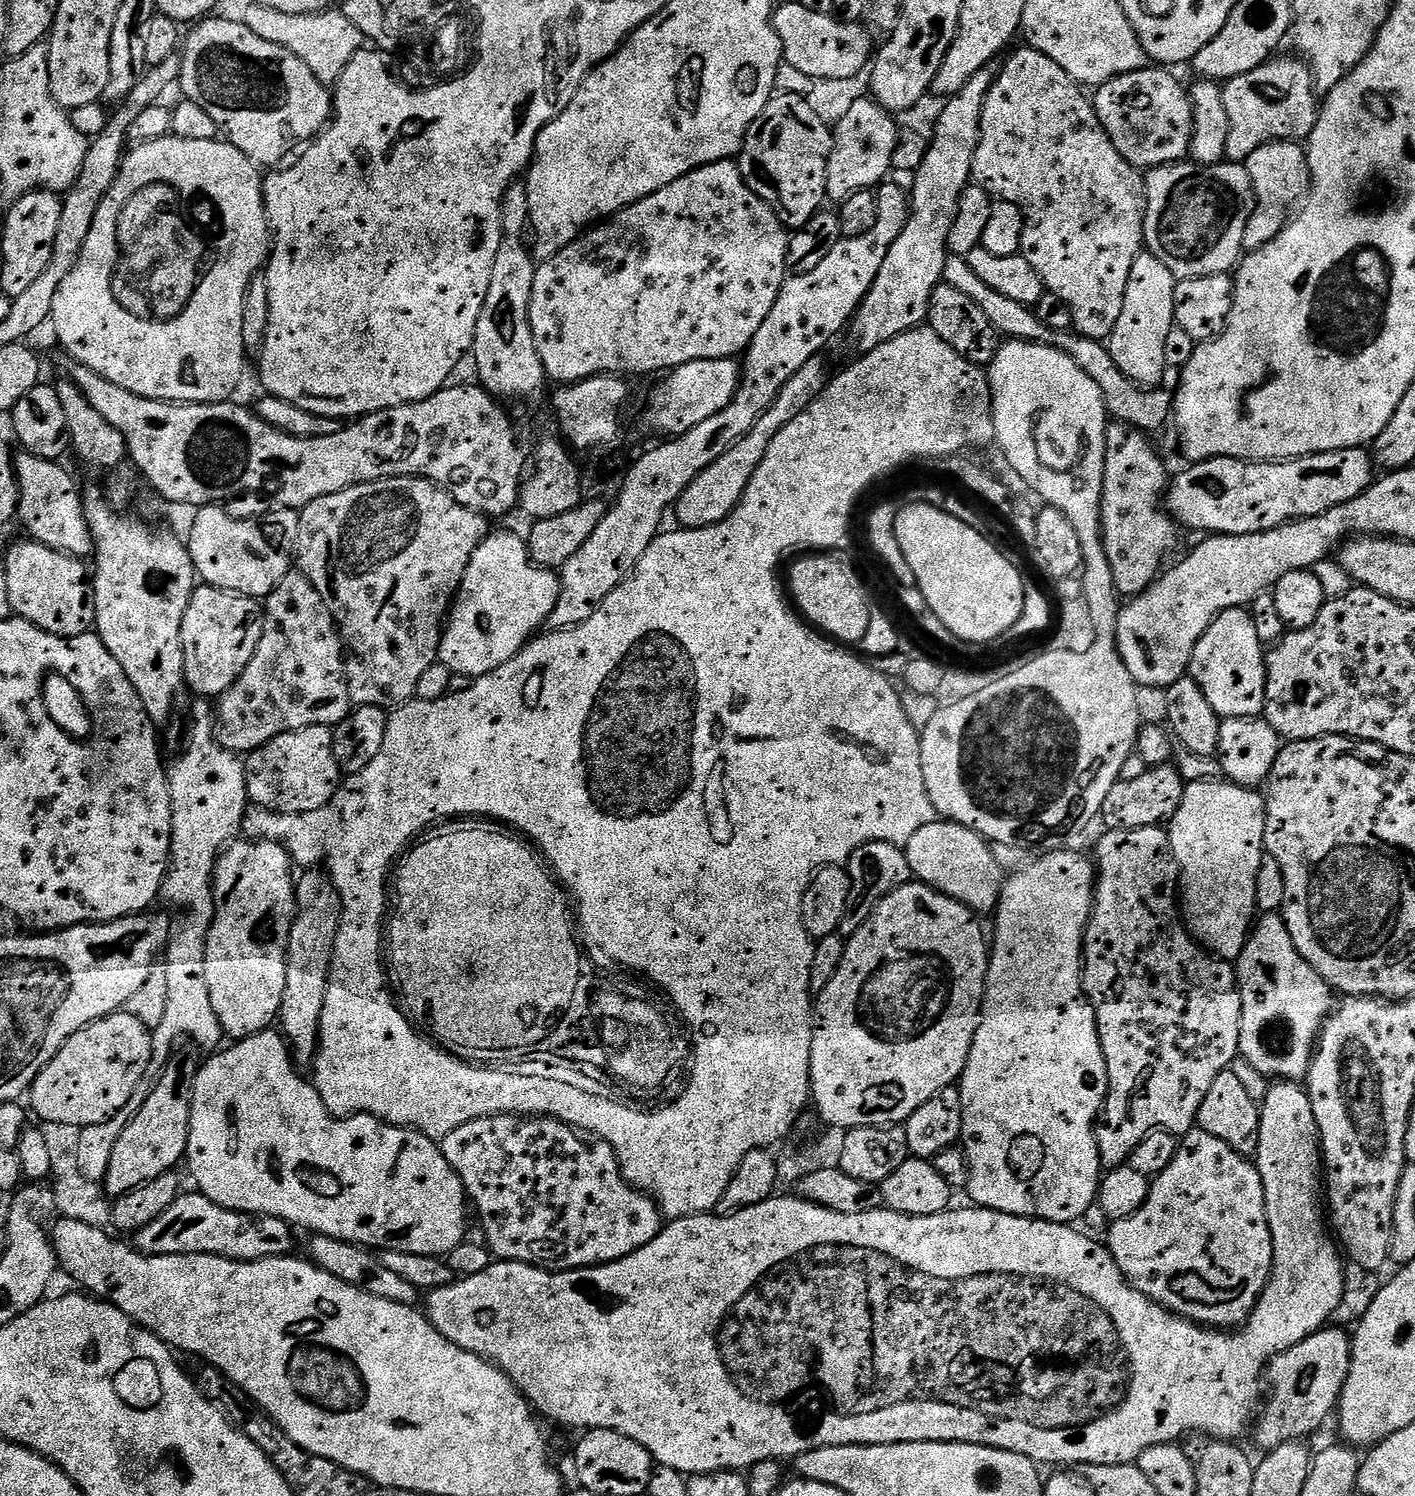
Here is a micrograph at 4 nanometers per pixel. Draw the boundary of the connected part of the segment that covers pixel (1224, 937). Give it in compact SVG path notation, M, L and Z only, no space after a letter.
M1220 780L1189 783L1184 789L1182 806L1178 806L1178 810L1172 815L1167 830L1172 853L1180 867L1180 883L1183 888L1182 919L1188 931L1192 933L1192 939L1198 944L1203 944L1209 952L1219 956L1220 959L1235 962L1239 960L1244 943L1248 941L1254 927L1254 917L1258 912L1256 879L1262 858L1266 855L1264 850L1266 800L1259 791Z

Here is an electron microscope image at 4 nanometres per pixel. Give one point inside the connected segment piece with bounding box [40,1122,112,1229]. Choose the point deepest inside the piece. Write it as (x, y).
(78, 1198)

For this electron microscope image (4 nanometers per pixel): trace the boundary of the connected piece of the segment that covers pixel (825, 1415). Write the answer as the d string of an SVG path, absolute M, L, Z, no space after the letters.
M1276 1082L1269 1087L1266 1098L1260 1104L1260 1129L1258 1130L1258 1146L1254 1157L1256 1168L1262 1174L1262 1186L1266 1194L1266 1210L1268 1211L1268 1221L1270 1222L1270 1234L1272 1235L1272 1272L1268 1275L1266 1286L1254 1306L1254 1310L1248 1316L1248 1321L1241 1324L1235 1330L1221 1330L1219 1328L1210 1328L1203 1324L1196 1324L1192 1320L1187 1320L1185 1316L1175 1316L1168 1308L1156 1304L1146 1294L1142 1294L1137 1288L1132 1287L1124 1279L1122 1270L1114 1262L1114 1258L1108 1253L1107 1247L1099 1239L1093 1238L1083 1231L1067 1224L1052 1224L1048 1220L1038 1220L1027 1216L1011 1216L1005 1212L995 1212L989 1208L979 1206L967 1206L968 1208L957 1207L955 1210L939 1212L933 1216L907 1216L897 1212L881 1210L879 1212L867 1212L866 1214L838 1214L834 1210L824 1208L820 1204L811 1204L808 1200L801 1200L799 1195L780 1196L773 1195L772 1199L755 1204L749 1208L741 1208L740 1211L731 1214L705 1214L703 1216L684 1216L681 1220L673 1220L665 1223L660 1232L646 1246L639 1248L634 1254L630 1254L621 1260L615 1260L609 1264L595 1264L593 1268L570 1268L567 1270L552 1270L546 1268L535 1268L533 1264L523 1264L517 1260L502 1260L494 1262L482 1274L474 1274L463 1278L453 1279L451 1284L441 1288L433 1288L427 1293L426 1315L428 1321L435 1326L438 1331L448 1340L453 1340L462 1350L470 1354L478 1354L484 1359L495 1364L497 1368L502 1369L505 1374L511 1378L512 1384L524 1396L524 1399L532 1405L533 1409L545 1421L553 1420L556 1424L561 1424L564 1428L580 1428L579 1430L591 1430L594 1428L605 1428L614 1430L618 1434L626 1434L626 1438L634 1438L652 1456L653 1461L659 1466L670 1466L674 1470L684 1473L691 1478L694 1476L707 1476L709 1472L723 1472L725 1470L751 1470L758 1462L775 1460L777 1462L791 1461L793 1458L801 1456L806 1450L818 1450L826 1446L846 1446L847 1444L909 1444L910 1442L938 1442L939 1444L981 1444L987 1448L1001 1448L1007 1452L1020 1452L1026 1458L1035 1460L1037 1465L1044 1464L1077 1464L1083 1466L1086 1464L1131 1464L1139 1461L1140 1455L1150 1446L1162 1446L1163 1444L1174 1444L1183 1441L1189 1434L1203 1434L1211 1436L1217 1440L1239 1441L1240 1435L1244 1431L1253 1427L1254 1421L1258 1416L1258 1409L1262 1404L1262 1377L1270 1361L1280 1352L1290 1350L1290 1346L1298 1346L1306 1338L1310 1338L1315 1332L1320 1331L1332 1320L1334 1310L1338 1302L1342 1302L1342 1294L1346 1287L1344 1281L1344 1264L1341 1249L1326 1223L1326 1212L1322 1207L1322 1149L1320 1147L1320 1131L1314 1118L1312 1103L1308 1097L1307 1091L1296 1082Z

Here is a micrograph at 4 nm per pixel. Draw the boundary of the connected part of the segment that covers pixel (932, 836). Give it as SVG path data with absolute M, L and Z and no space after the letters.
M933 822L922 826L922 830L917 830L913 836L907 837L903 849L906 854L906 862L910 862L913 877L919 883L928 884L935 892L941 892L958 902L962 902L977 914L996 912L1006 879L1006 872L1002 865L996 861L993 845L983 836L961 824Z

